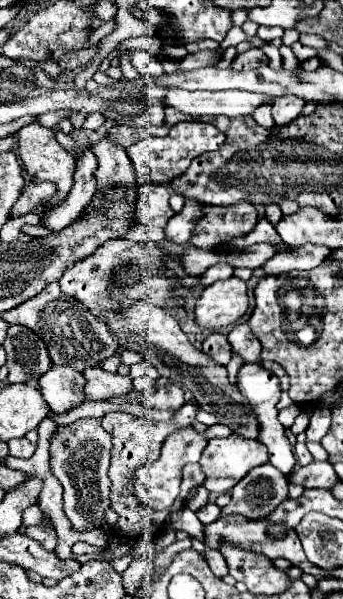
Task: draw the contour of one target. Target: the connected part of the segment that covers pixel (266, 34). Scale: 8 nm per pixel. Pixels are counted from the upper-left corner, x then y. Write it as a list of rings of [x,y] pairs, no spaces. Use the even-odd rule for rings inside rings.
[[[259,26],[257,36],[259,36],[261,40],[265,40],[265,42],[271,42],[271,40],[283,36],[283,28],[267,28],[267,26]]]

